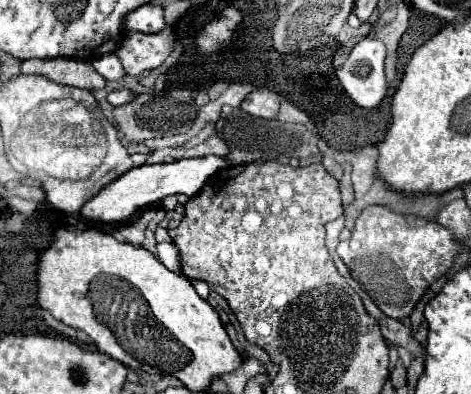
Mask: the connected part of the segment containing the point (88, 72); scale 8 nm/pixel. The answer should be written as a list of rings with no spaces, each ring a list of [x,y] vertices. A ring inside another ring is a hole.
[[[53,57],[51,61],[35,61],[35,59],[23,61],[21,73],[27,73],[27,75],[41,73],[41,75],[47,75],[49,79],[53,77],[53,81],[87,89],[87,91],[103,89],[107,83],[105,77],[99,77],[99,73],[95,72],[91,61],[69,59],[69,57],[61,57],[61,59]]]

